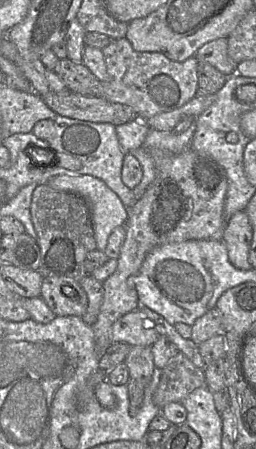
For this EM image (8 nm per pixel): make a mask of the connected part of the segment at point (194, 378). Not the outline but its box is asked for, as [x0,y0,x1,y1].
[154,352,206,408]

